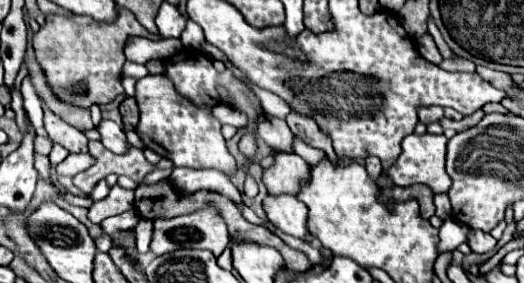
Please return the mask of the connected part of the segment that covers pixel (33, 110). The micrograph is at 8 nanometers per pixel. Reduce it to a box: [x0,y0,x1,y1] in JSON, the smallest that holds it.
[20,76,47,137]

